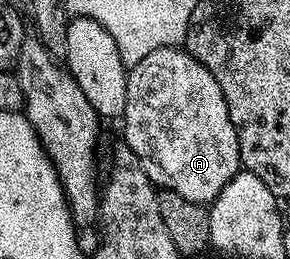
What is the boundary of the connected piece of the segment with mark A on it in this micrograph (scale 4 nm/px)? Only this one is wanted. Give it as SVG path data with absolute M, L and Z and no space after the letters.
M181 47L155 49L155 53L147 53L147 57L143 57L143 61L139 61L139 65L128 68L127 101L125 102L123 122L125 122L123 141L135 153L135 157L139 157L139 165L143 165L143 173L147 173L147 177L153 182L154 187L179 193L179 197L187 197L187 201L195 201L206 205L212 204L219 192L237 176L238 171L242 170L239 137L237 136L235 125L231 121L231 113L227 109L227 101L223 97L223 89L219 89L219 81L215 81L215 77L211 77L209 70L194 55L190 55L188 51Z

